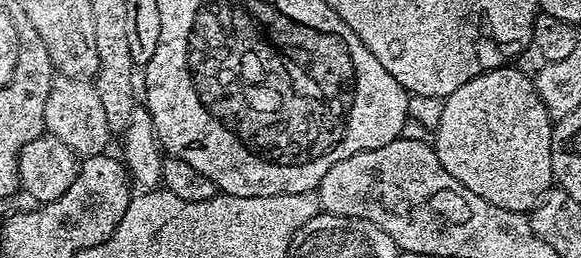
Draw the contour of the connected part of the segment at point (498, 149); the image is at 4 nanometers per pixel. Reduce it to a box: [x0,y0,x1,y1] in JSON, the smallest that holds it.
[433,65,553,213]

